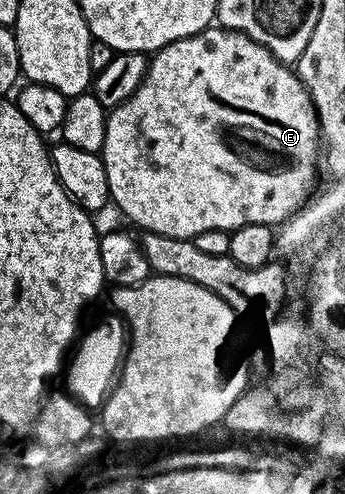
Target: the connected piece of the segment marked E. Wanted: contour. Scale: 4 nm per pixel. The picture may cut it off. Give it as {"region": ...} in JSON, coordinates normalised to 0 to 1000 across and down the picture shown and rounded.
{"region":[[[609,53],[577,69],[472,93],[441,107],[432,140],[391,190],[368,198],[345,217],[310,233],[310,273],[287,310],[299,336],[310,344],[310,377],[319,407],[377,445],[400,453],[400,464],[446,470],[464,478],[493,478],[522,486],[557,486],[562,478],[600,466],[635,466],[672,472],[681,462],[719,453],[777,453],[812,457],[849,431],[872,423],[910,387],[907,362],[925,356],[925,261],[919,225],[907,200],[864,158],[858,144],[835,130],[800,121],[757,89],[699,65],[672,65],[664,57]]]}

